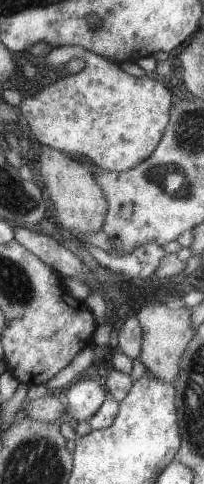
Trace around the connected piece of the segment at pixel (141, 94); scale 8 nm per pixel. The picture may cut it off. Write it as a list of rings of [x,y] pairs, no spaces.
[[[63,45],[59,50],[75,52],[75,56],[84,59],[87,66],[81,72],[67,75],[49,86],[40,87],[36,94],[25,96],[19,106],[19,112],[26,129],[31,130],[41,144],[63,151],[67,155],[85,156],[87,160],[91,160],[91,164],[105,171],[123,172],[146,161],[158,148],[169,122],[169,110],[174,105],[171,92],[165,88],[165,84],[145,75],[130,75],[117,63],[79,46]]]

